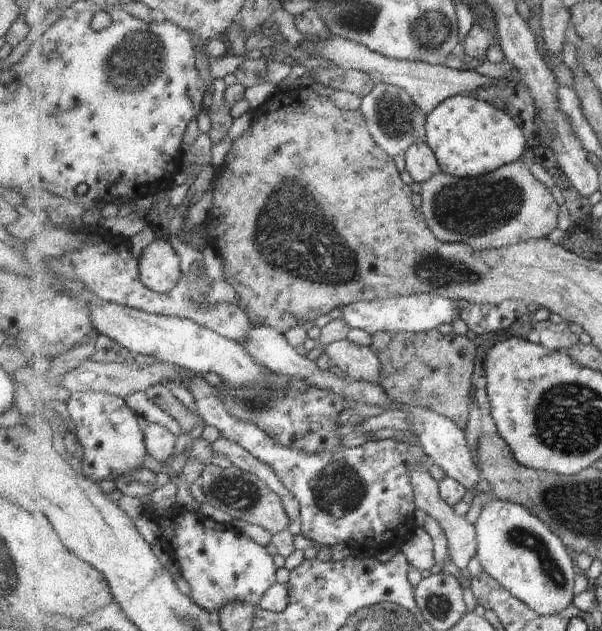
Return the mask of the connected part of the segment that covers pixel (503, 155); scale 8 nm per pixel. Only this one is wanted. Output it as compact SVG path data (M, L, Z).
M473 95L445 99L426 118L425 140L434 148L440 171L454 177L480 177L499 167L526 159L525 135L519 125L503 113L501 103L487 103Z

